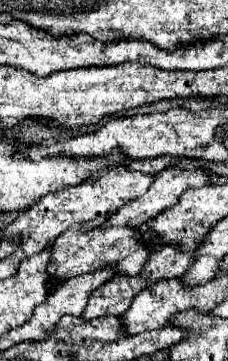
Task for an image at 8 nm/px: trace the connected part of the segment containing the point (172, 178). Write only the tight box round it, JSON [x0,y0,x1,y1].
[108,165,208,225]

